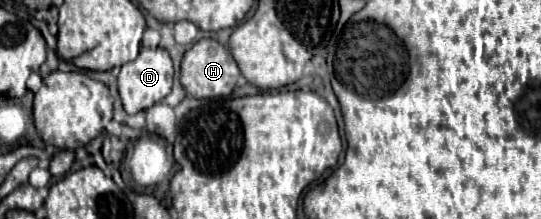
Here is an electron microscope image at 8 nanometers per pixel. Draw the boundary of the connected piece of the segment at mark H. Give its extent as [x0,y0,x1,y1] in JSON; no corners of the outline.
[180,38,240,98]

